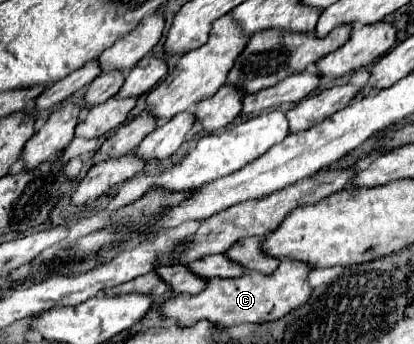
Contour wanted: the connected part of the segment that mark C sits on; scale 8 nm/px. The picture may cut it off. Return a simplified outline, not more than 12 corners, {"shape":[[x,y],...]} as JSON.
{"shape":[[280,260],[274,274],[208,280],[160,306],[178,326],[278,320],[306,304],[312,268]]}

